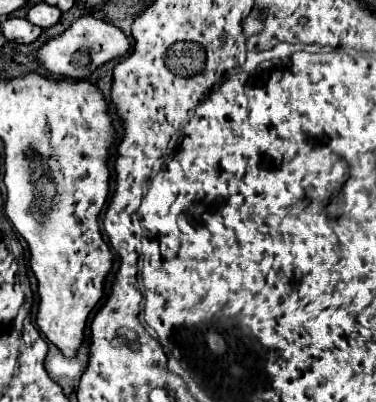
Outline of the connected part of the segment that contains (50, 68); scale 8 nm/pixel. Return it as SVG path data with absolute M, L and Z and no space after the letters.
M80 17L76 19L62 35L48 39L36 53L36 61L44 67L44 71L52 77L66 77L66 79L84 79L88 77L98 65L122 57L130 49L128 37L110 23L104 23L94 17Z

